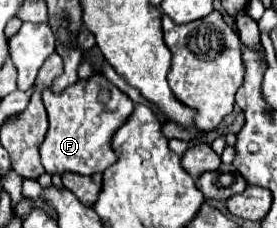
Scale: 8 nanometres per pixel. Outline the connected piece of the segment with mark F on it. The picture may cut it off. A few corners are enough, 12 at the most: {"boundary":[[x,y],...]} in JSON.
{"boundary":[[103,74],[45,90],[47,174],[115,164],[135,106]]}

